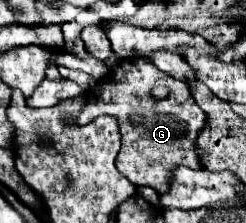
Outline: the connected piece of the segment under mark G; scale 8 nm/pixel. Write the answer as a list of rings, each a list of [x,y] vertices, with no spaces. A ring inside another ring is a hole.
[[[130,57],[122,59],[118,67],[110,69],[102,81],[98,81],[94,87],[84,91],[86,105],[84,109],[72,117],[62,117],[64,123],[72,125],[88,125],[92,119],[100,115],[112,115],[118,121],[122,147],[116,157],[118,171],[136,187],[152,187],[160,193],[166,193],[168,189],[168,173],[178,167],[190,167],[200,169],[202,163],[196,155],[196,133],[204,127],[206,115],[196,105],[196,101],[190,95],[190,89],[186,83],[176,81],[174,77],[166,77],[166,73],[158,73],[150,61],[144,57]],[[166,85],[170,87],[170,97],[164,101],[158,101],[150,95],[152,87]]]

